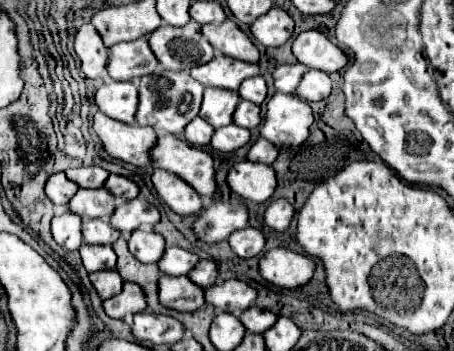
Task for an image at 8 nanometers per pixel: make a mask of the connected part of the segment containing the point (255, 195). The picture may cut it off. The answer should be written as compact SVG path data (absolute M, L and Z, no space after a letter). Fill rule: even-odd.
M239 162L227 174L229 188L249 202L267 202L275 192L275 170L267 164Z

